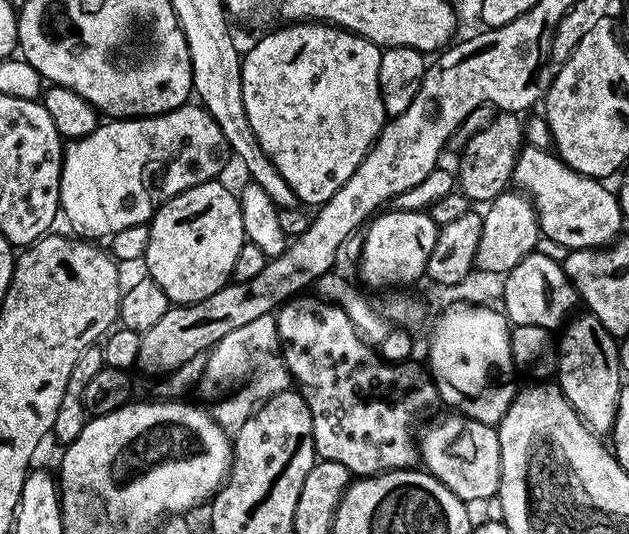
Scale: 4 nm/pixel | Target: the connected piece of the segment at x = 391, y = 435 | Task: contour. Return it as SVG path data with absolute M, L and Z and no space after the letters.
M297 294L290 300L285 300L274 313L276 317L276 329L280 339L280 350L284 353L284 361L288 367L288 375L294 381L295 387L300 393L300 397L310 406L312 415L312 433L314 434L314 446L319 459L330 462L342 462L346 470L352 473L353 477L379 476L382 472L397 472L400 468L416 468L418 464L418 452L414 447L414 436L412 440L412 423L419 418L423 412L432 412L436 404L441 403L440 395L436 389L436 384L432 380L432 373L427 367L416 365L416 362L405 362L402 364L390 364L386 360L381 360L377 349L371 344L367 344L360 337L358 330L350 322L344 308L339 308L331 300L325 300L315 294Z

